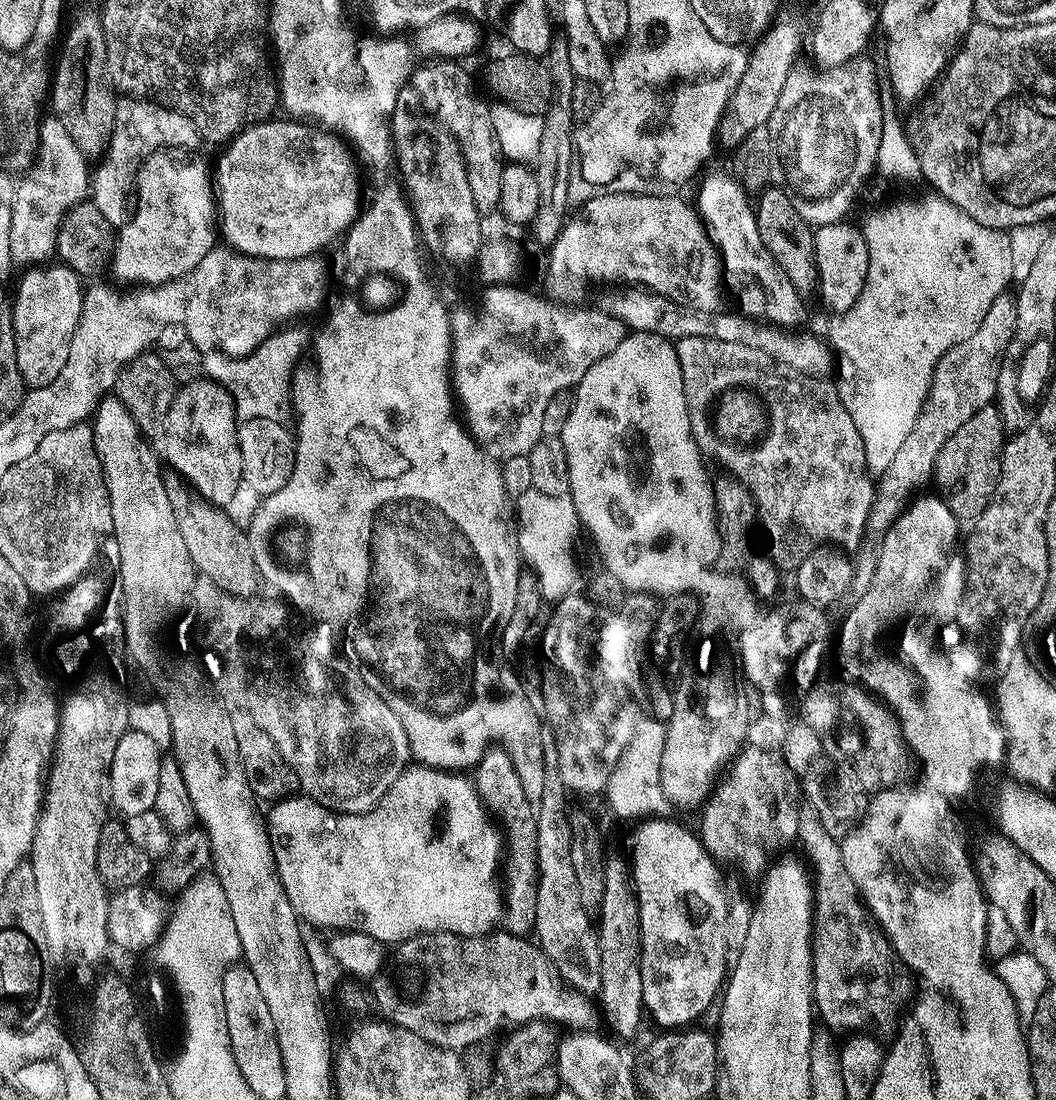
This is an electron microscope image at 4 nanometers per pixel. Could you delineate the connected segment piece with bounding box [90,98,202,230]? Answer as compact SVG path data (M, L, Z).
M120 98L116 101L116 117L114 118L114 127L112 127L112 136L108 140L108 150L99 161L100 169L95 169L94 175L90 180L90 200L106 214L108 221L112 223L113 228L119 230L123 228L130 215L130 200L128 204L128 191L133 191L136 176L140 172L140 165L150 154L161 150L196 150L201 147L202 141L194 122L186 118L186 114L178 114L169 108L163 108L161 104L155 104L153 100L137 100L135 98Z

